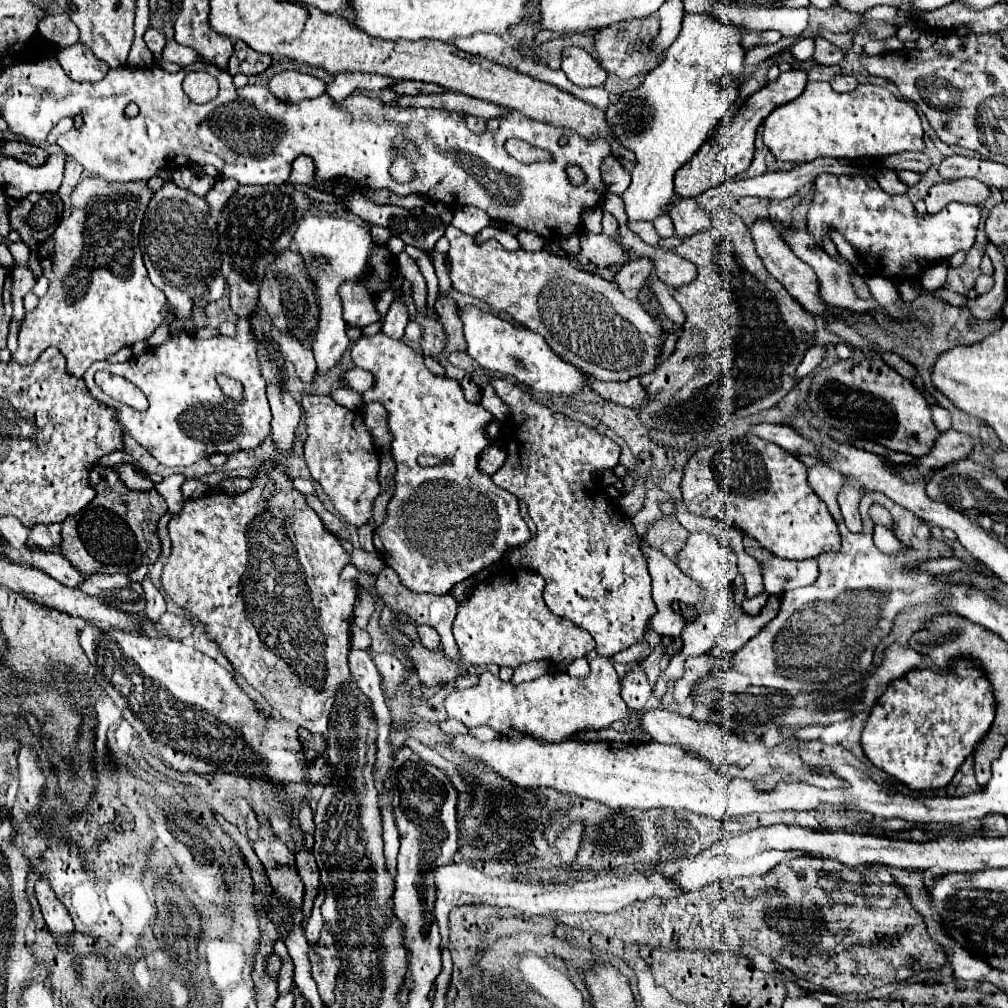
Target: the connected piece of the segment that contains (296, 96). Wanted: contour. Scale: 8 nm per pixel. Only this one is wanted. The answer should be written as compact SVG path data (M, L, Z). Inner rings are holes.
M284 70L270 80L270 90L274 96L282 98L282 102L300 102L306 98L318 98L318 94L326 90L326 84L310 74Z

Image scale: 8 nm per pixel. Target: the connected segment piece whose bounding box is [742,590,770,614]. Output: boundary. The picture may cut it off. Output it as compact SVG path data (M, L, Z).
M764 590L764 592L760 592L760 594L754 596L754 598L746 598L746 600L742 602L742 606L746 608L748 614L758 614L758 612L762 610L762 606L768 602L768 596L770 596L770 592Z

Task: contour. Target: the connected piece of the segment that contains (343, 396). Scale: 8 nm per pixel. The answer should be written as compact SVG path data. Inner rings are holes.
M350 388L334 390L334 392L332 392L332 398L334 398L338 404L342 404L342 406L346 406L346 408L352 408L354 411L359 411L362 409L362 406L364 406L362 396L360 396L358 392L350 390Z

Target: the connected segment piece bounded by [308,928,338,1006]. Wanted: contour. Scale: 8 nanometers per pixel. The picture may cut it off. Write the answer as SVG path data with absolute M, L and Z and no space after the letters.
M326 928L322 930L320 942L310 948L310 960L312 960L312 976L318 984L318 992L322 996L322 1002L328 1006L334 1002L334 982L338 976L338 950L334 950L334 942L330 942L330 934L326 934Z

